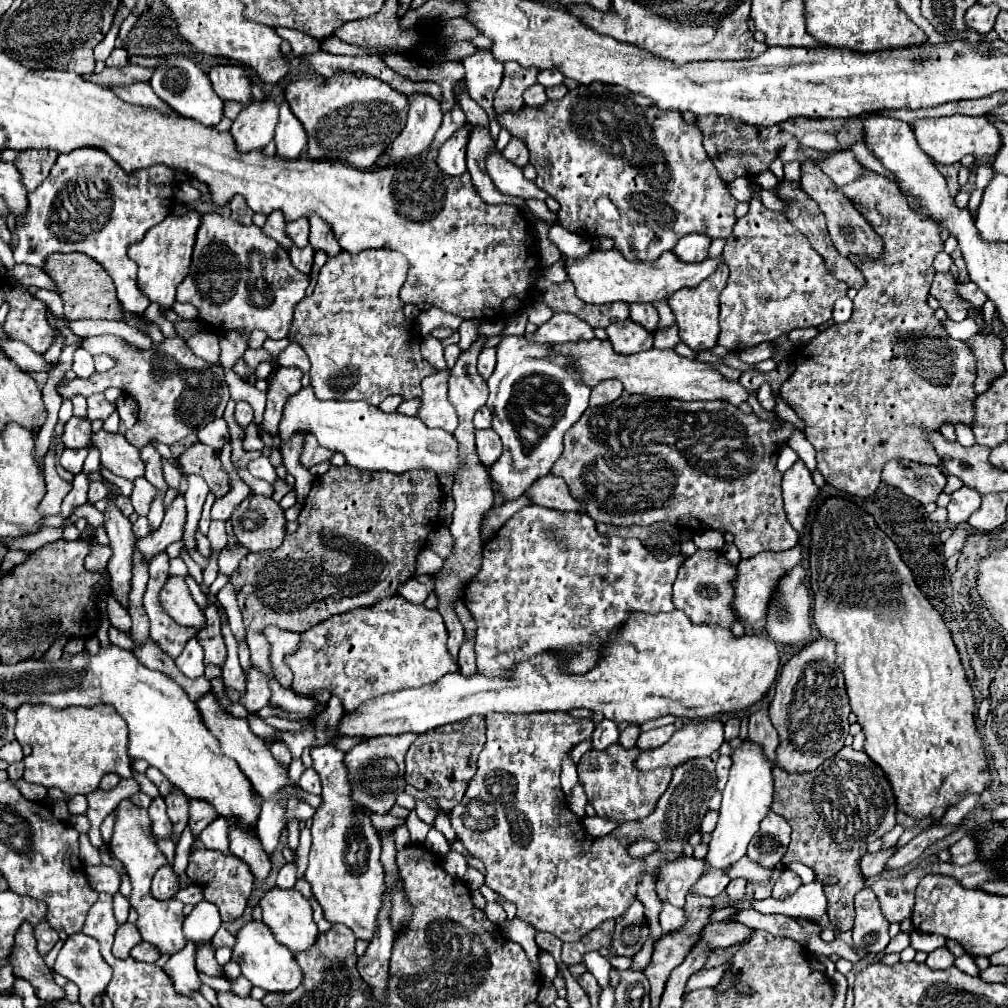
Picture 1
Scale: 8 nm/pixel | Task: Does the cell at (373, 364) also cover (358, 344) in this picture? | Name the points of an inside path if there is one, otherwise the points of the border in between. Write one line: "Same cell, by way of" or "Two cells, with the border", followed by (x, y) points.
Same cell, by way of (360, 360)

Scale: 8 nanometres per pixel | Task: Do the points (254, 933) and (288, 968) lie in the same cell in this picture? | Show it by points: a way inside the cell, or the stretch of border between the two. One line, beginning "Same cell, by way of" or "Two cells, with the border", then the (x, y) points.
Same cell, by way of (272, 951)

